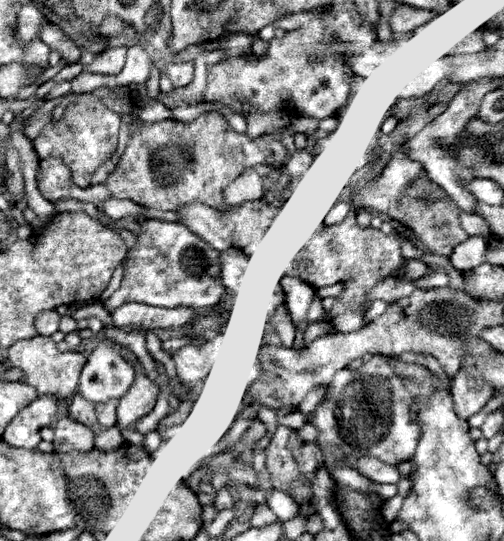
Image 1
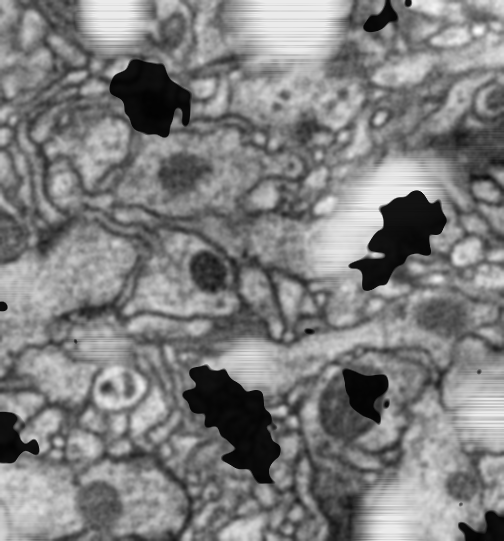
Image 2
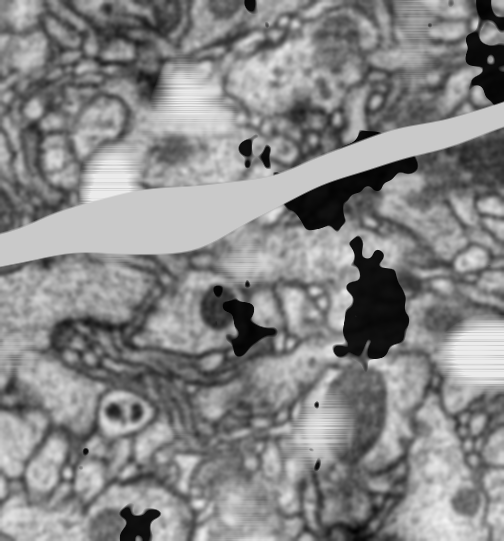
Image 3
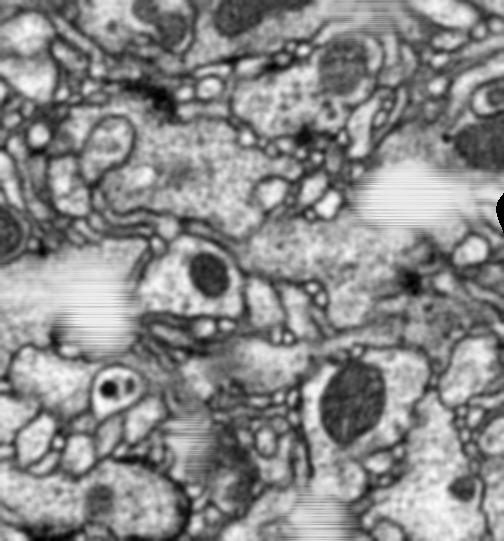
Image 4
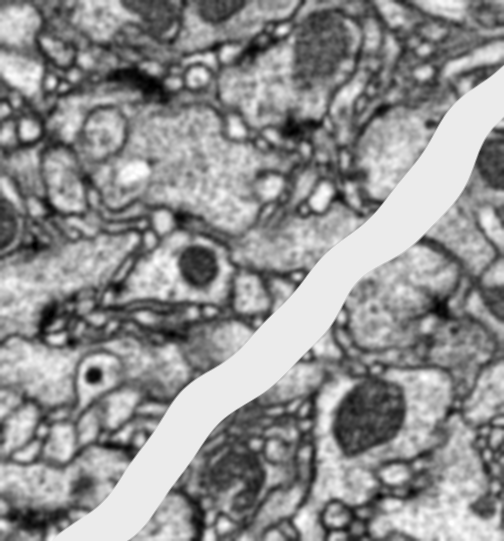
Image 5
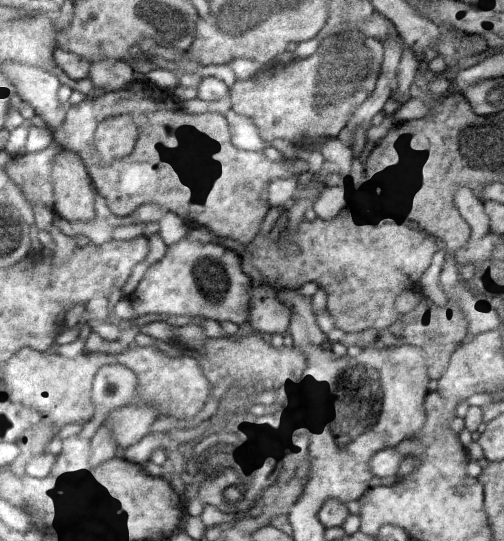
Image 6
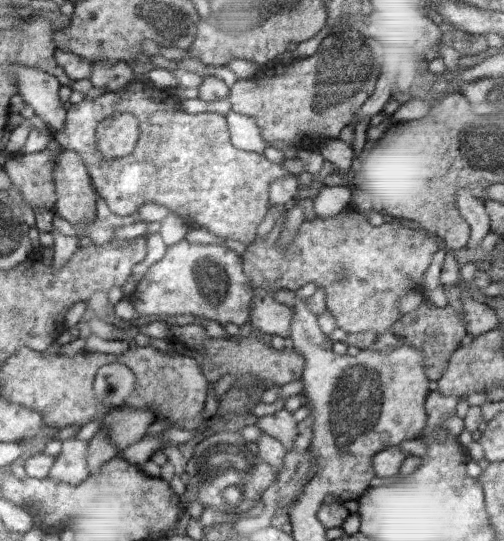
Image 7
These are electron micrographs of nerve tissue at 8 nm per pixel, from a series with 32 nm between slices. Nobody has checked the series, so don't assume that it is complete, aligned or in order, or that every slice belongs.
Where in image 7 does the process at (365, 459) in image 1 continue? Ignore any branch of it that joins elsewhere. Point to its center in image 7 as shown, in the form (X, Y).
(389, 463)

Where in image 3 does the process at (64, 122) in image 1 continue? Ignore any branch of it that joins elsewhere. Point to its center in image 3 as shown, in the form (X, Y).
(101, 123)

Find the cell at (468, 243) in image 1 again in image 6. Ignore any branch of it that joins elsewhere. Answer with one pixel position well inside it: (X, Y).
(473, 252)

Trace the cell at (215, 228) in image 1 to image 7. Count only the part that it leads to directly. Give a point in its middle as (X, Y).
(365, 271)

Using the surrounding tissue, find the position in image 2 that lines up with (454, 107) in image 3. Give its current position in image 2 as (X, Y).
(457, 117)

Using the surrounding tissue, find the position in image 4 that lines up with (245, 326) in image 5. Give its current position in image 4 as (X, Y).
(264, 342)

